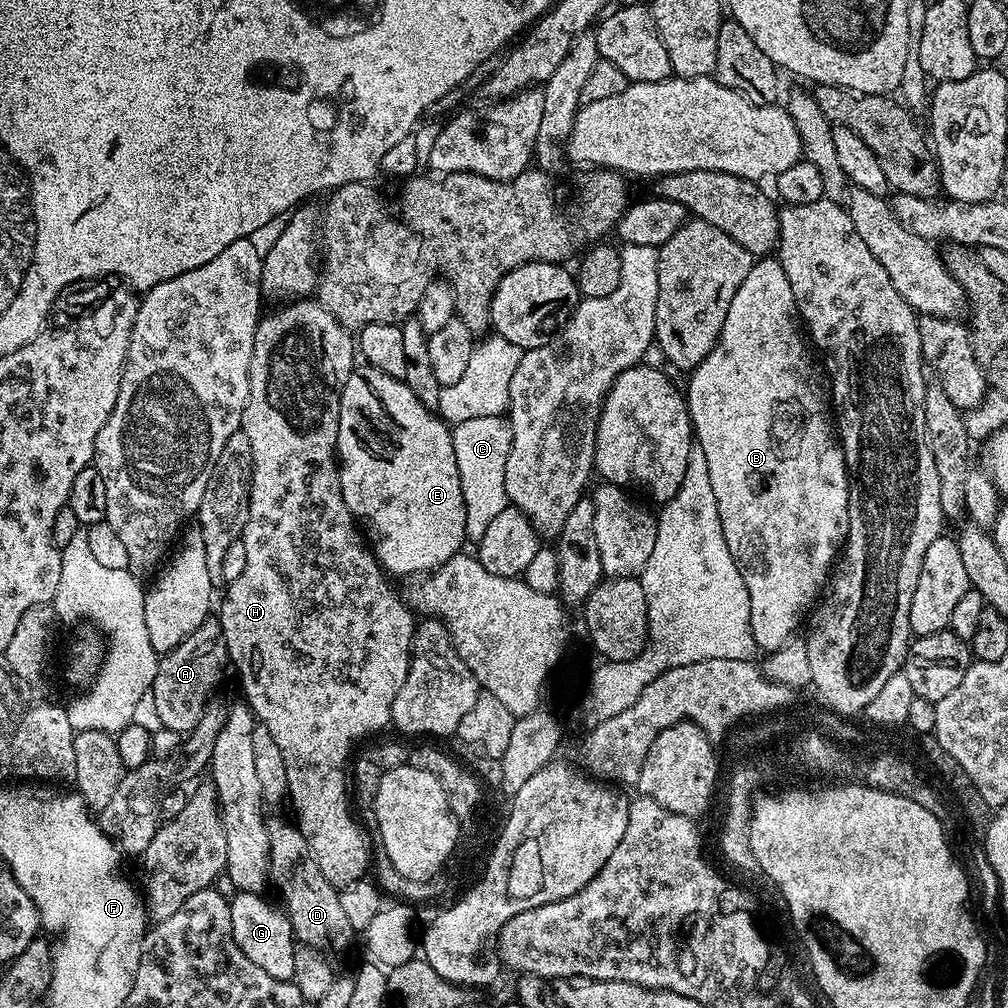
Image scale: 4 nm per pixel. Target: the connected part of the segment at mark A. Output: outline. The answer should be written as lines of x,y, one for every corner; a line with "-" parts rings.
209,618
187,636
178,646
160,656
158,674
154,674
152,692
161,718
162,728
169,728
181,734
193,732
202,718
204,709
213,699
216,687
224,676
224,667
230,661
226,650
226,638
222,634
219,619

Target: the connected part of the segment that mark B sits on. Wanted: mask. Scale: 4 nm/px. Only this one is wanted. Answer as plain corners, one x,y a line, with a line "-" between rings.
760,258
753,263
750,274
746,274
746,278
742,278
742,286
738,286
738,294
734,294
734,302
730,302
730,310
726,310
726,322
722,326
722,334
714,350
710,350
710,354
702,358
700,365
692,369
687,380
688,417
692,419
694,440
706,454
714,498
718,501
718,518
722,518
722,534
726,538
726,546
730,546
730,554
750,594
750,630
754,634
757,649
765,653
774,652
795,637
792,635
795,634
796,627
800,623
801,625
805,623
806,617
821,599
830,580
828,571
831,570
832,563
838,560
838,553
843,549
844,541
848,538
848,467
844,461
844,449
840,447
834,412
830,407
830,392
826,387
825,373
818,363
817,353
810,347
802,331
794,302
794,290
790,290
786,270
782,270
779,259

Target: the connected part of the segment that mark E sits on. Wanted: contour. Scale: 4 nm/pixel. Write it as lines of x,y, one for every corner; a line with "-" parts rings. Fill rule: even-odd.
367,366
353,367
350,378
346,378
346,386
342,390
340,409
338,410
338,442
336,443
338,463
340,466
340,485
342,486
342,498
346,506
352,511
352,515
362,525
370,547
376,553
381,568
387,573
398,576
416,576
427,574
441,568
447,560
454,558
466,544
464,531
466,530
466,502
462,498
462,482
458,478
458,462
454,458
454,442
452,441
451,427
441,420
433,409
422,406
418,398
414,398
414,390
406,386
403,380
390,378
390,374
382,374
382,370

